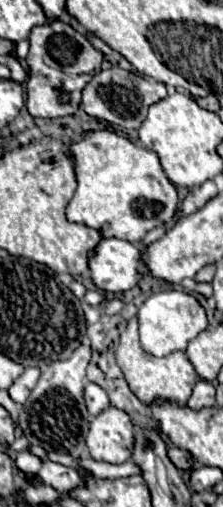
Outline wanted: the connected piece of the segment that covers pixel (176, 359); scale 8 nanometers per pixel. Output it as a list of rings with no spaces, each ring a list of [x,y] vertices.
[[[131,317],[127,323],[127,329],[121,333],[121,343],[119,343],[115,357],[117,357],[117,365],[121,367],[131,391],[139,397],[139,401],[143,401],[147,405],[153,399],[171,399],[177,405],[185,405],[191,391],[193,391],[193,385],[199,379],[199,375],[195,373],[191,361],[187,359],[187,355],[183,351],[175,351],[175,353],[169,353],[165,357],[149,355],[139,343],[137,317]]]

